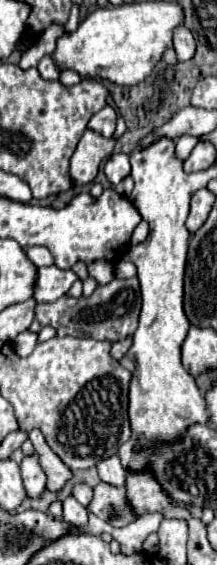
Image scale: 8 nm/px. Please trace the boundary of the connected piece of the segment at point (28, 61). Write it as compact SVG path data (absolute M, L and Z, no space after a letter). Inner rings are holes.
M51 23L51 25L35 39L35 43L23 53L23 57L21 57L21 61L19 61L19 67L21 67L21 69L31 69L31 67L37 65L37 61L39 61L41 57L51 55L53 49L55 49L55 41L57 41L57 37L63 33L63 29L65 29L63 23Z

